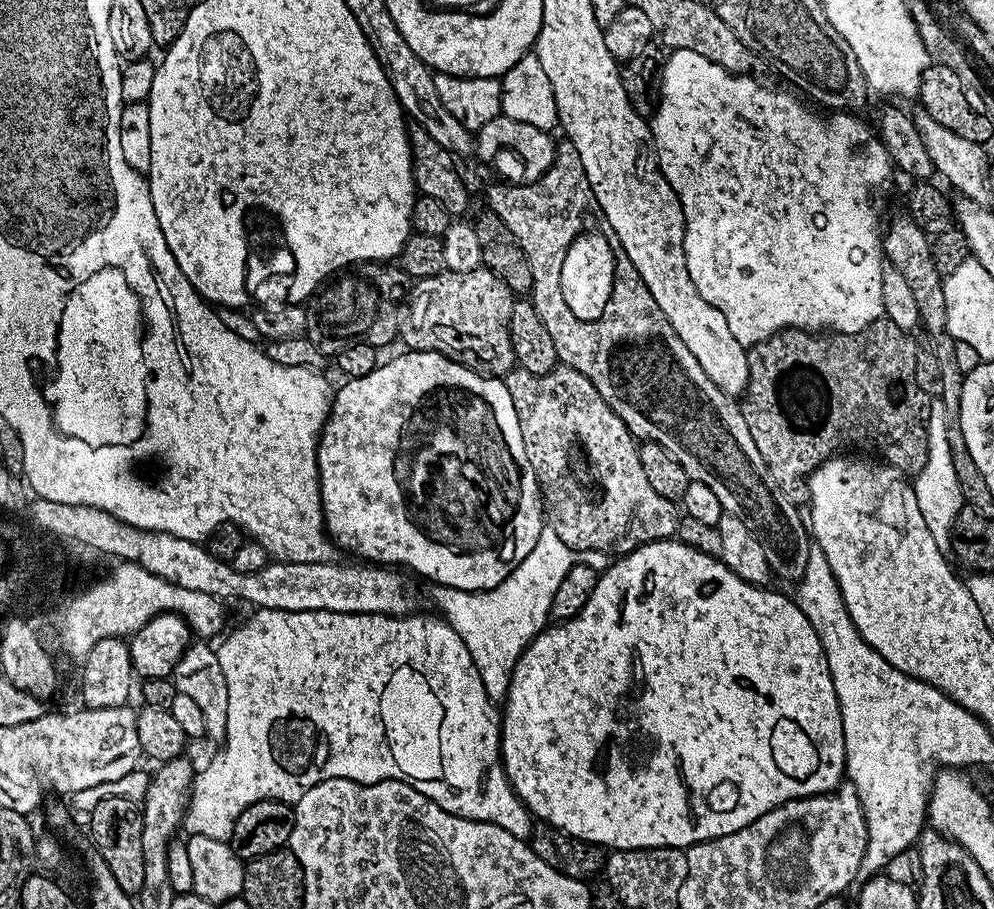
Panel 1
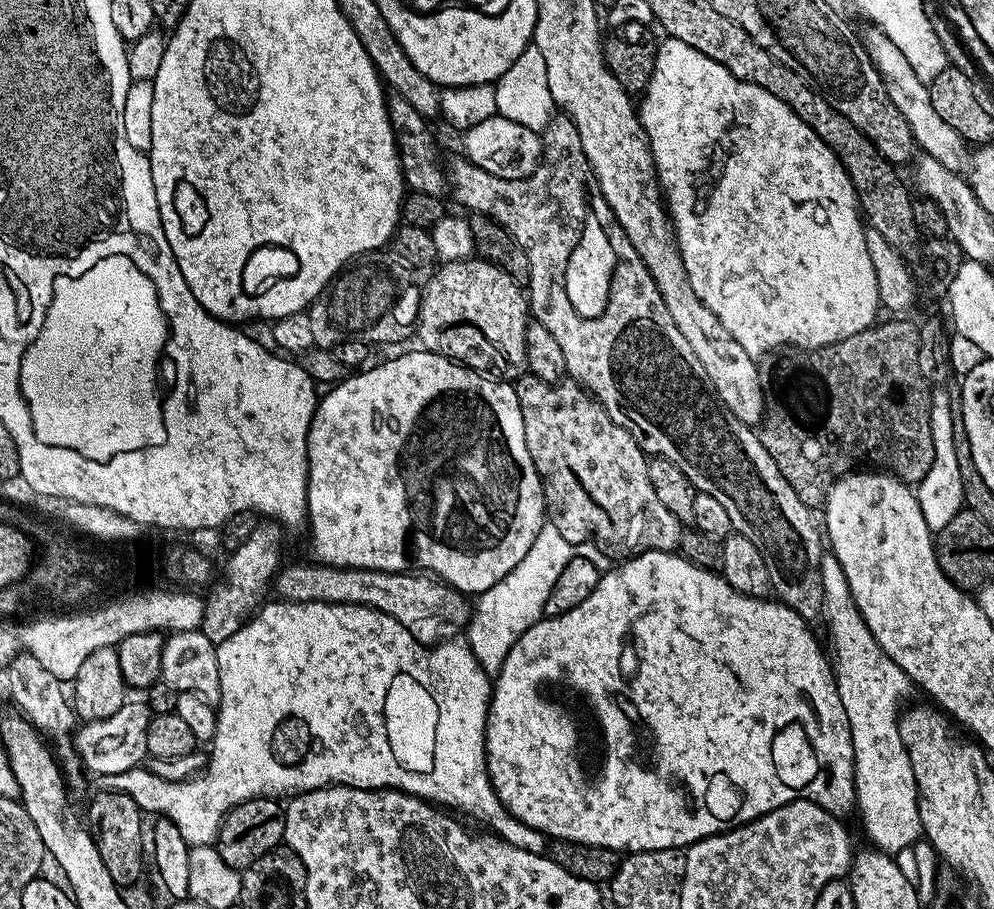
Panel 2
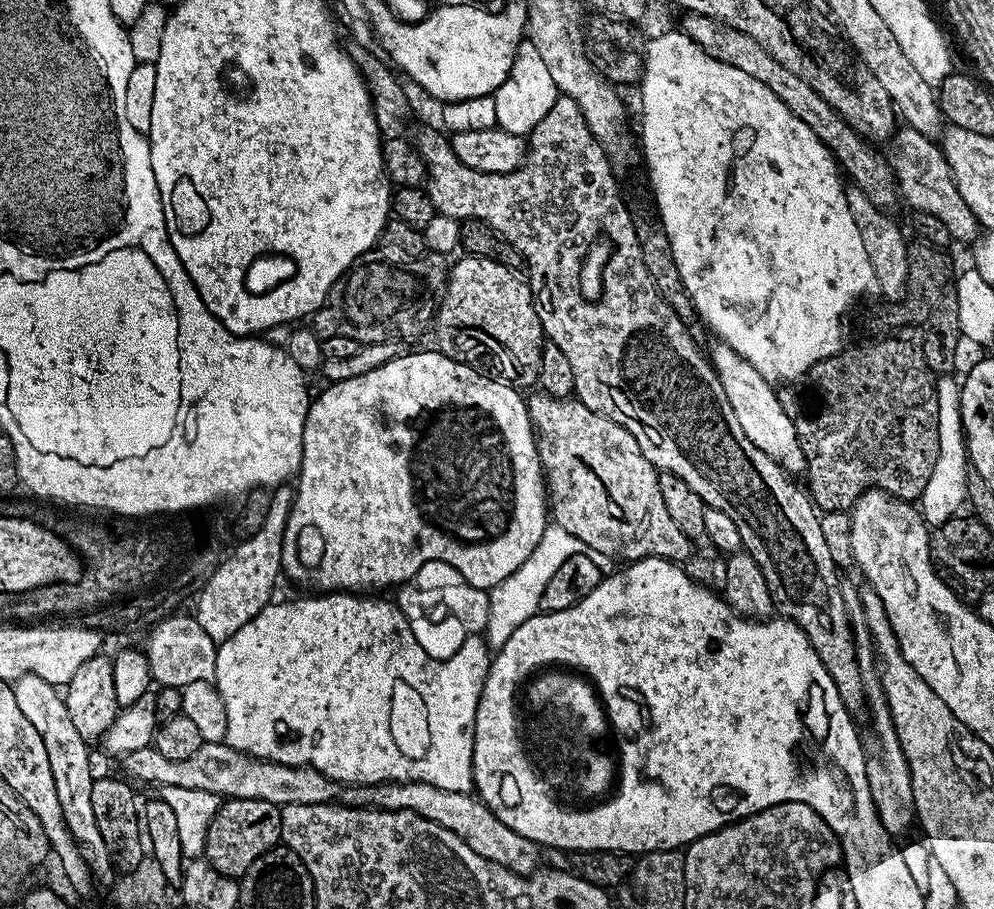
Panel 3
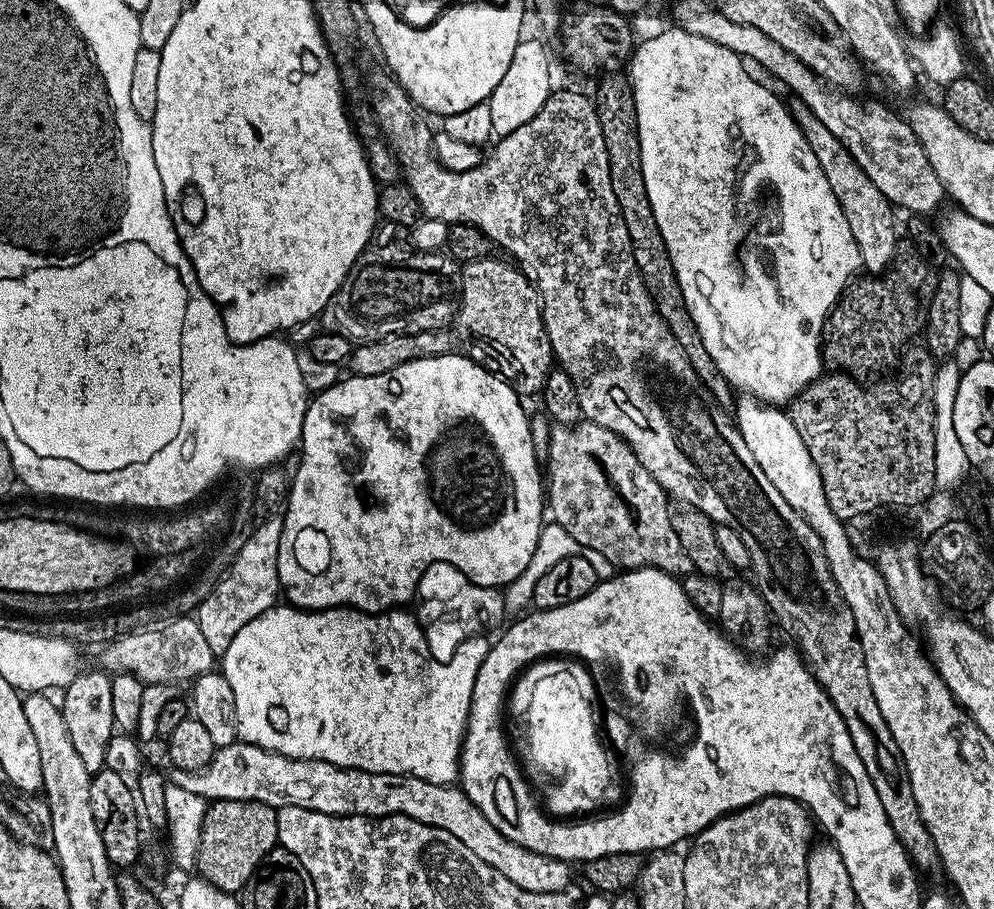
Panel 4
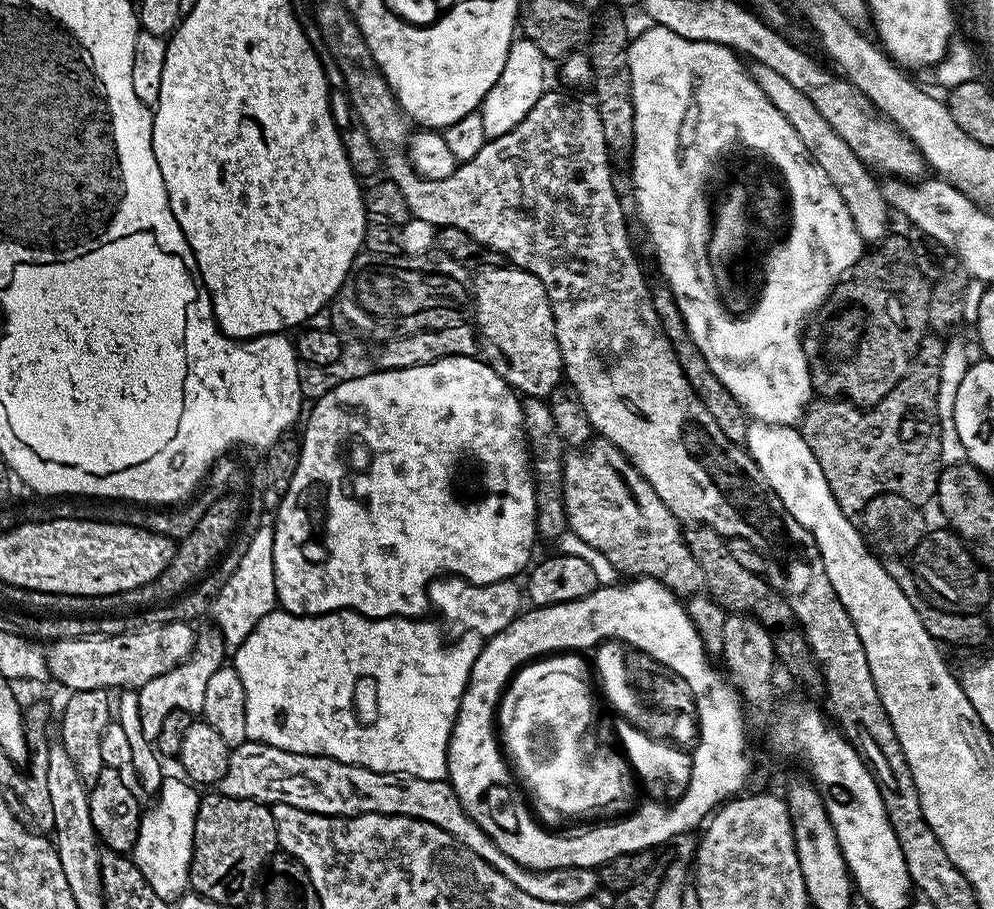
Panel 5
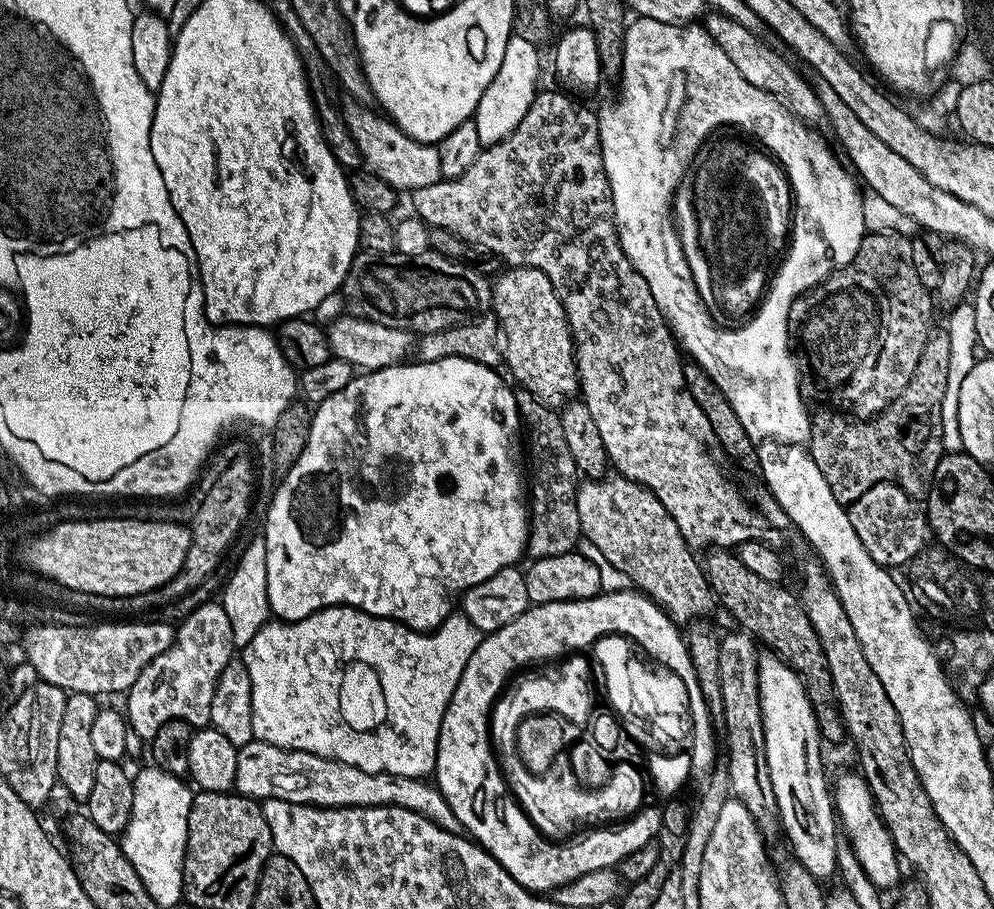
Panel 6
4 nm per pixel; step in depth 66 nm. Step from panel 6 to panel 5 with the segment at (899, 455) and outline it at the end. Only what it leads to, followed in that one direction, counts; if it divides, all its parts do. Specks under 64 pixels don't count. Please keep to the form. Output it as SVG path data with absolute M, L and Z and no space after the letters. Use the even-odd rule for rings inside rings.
M926 334L902 382L877 404L863 408L843 398L816 398L805 407L798 431L804 435L810 450L814 450L814 458L818 458L822 474L826 474L826 486L830 486L830 494L834 494L834 502L838 502L848 516L855 517L863 512L872 499L884 492L898 494L917 506L933 503L942 471L938 386L945 347L945 341L939 335Z

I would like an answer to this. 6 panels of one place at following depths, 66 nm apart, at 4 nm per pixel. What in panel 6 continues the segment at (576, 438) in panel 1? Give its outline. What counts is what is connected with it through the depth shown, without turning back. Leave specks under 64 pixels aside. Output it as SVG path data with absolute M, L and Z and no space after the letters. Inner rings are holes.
M608 474L603 478L588 478L576 489L576 505L583 539L587 543L598 546L599 553L610 562L610 565L628 575L631 583L639 591L651 596L676 625L687 626L693 620L713 615L712 607L715 609L718 601L712 594L712 587L708 584L703 563L682 538L682 530L678 530L678 522L670 518L666 506L658 502L658 498L649 488L643 488L638 482L628 480L619 474Z

